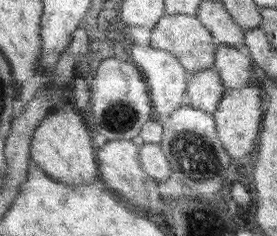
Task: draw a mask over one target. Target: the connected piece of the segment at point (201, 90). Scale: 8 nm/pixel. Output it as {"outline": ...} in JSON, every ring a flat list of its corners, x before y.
{"outline":[[202,69,194,73,189,80,187,101,193,109,205,109,205,113,214,114,220,107,220,101,226,90,220,74,215,69]]}

